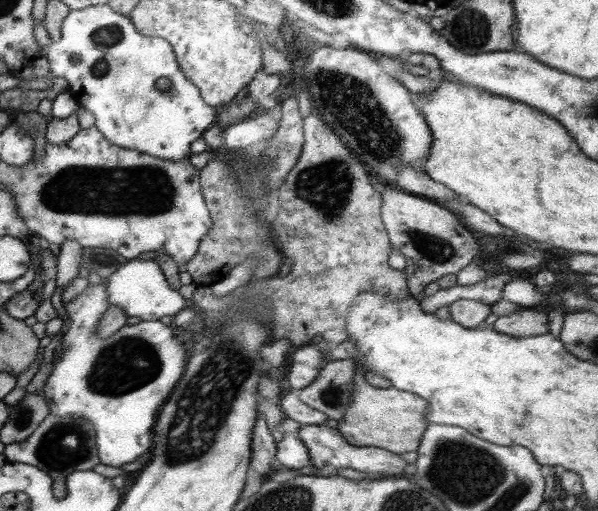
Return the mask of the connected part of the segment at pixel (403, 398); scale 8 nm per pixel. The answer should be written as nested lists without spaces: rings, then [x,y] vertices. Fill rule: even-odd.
[[[356,367],[353,376],[355,392],[343,420],[338,421],[338,431],[353,446],[375,446],[401,455],[415,452],[428,425],[426,410],[428,402],[411,392],[405,392],[392,386],[377,388],[365,380],[364,370]]]

